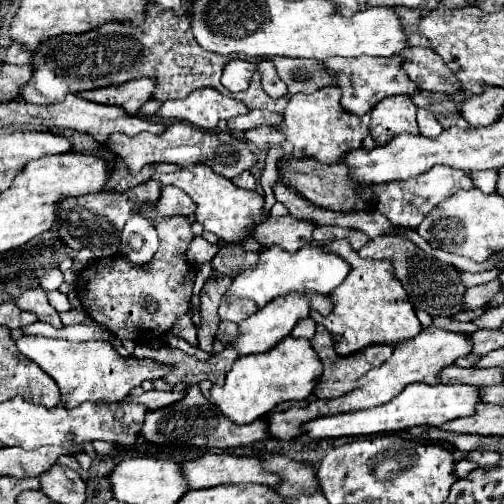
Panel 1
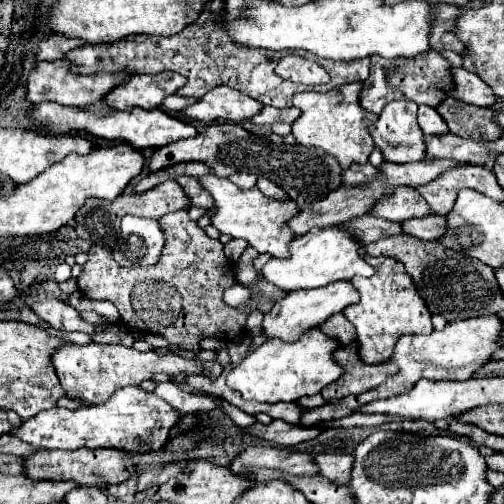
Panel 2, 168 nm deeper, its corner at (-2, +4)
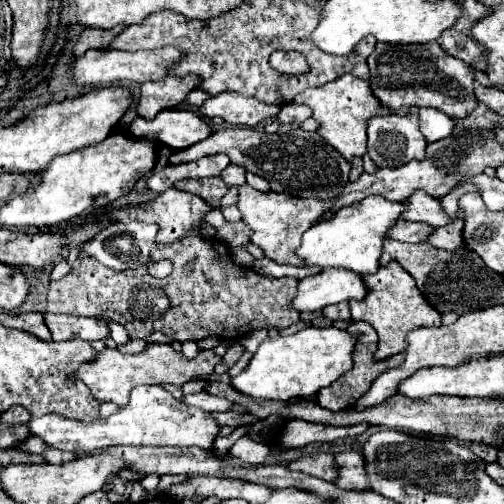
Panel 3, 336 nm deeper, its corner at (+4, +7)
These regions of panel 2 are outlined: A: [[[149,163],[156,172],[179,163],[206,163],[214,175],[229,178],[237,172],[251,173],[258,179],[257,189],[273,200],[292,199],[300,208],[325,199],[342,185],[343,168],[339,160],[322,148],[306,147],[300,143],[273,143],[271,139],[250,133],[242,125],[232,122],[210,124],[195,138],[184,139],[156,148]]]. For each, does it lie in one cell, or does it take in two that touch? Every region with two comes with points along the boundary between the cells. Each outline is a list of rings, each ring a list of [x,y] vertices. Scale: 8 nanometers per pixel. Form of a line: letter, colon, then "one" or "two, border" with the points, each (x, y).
A: two, border (258, 178), (260, 176), (269, 178), (288, 197)

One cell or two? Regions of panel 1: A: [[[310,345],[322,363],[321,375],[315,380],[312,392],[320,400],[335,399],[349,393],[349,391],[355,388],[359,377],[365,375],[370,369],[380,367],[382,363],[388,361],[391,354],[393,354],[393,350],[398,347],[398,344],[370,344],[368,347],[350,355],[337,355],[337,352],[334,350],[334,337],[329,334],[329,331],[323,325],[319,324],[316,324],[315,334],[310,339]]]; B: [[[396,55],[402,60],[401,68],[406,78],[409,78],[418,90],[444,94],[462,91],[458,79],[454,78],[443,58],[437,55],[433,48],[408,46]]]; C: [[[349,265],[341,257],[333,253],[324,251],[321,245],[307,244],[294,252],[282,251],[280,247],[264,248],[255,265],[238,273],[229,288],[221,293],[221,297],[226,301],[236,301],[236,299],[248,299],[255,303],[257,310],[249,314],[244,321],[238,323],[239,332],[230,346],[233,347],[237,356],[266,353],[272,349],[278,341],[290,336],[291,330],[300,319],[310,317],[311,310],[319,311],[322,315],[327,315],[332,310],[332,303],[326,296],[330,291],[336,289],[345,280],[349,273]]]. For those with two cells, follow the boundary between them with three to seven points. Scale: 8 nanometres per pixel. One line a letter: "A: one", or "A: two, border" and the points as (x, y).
A: one
B: one
C: two, border (325, 296), (312, 291), (290, 293), (274, 298), (257, 310)

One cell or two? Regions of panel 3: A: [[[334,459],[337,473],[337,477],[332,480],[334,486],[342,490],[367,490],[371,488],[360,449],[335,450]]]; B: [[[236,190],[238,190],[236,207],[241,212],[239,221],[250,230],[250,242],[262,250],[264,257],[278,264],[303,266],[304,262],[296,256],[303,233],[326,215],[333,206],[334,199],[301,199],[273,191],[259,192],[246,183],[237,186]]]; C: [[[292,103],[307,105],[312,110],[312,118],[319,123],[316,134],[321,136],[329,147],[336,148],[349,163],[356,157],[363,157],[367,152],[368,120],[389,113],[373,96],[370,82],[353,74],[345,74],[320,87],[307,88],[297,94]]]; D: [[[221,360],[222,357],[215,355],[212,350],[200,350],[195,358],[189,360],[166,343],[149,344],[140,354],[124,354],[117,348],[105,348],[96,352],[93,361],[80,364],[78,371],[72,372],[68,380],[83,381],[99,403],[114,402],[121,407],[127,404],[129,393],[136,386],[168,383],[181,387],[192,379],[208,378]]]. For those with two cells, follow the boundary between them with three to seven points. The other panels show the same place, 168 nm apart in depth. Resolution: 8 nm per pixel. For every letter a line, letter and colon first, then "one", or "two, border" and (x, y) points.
A: one
B: one
C: one
D: one

